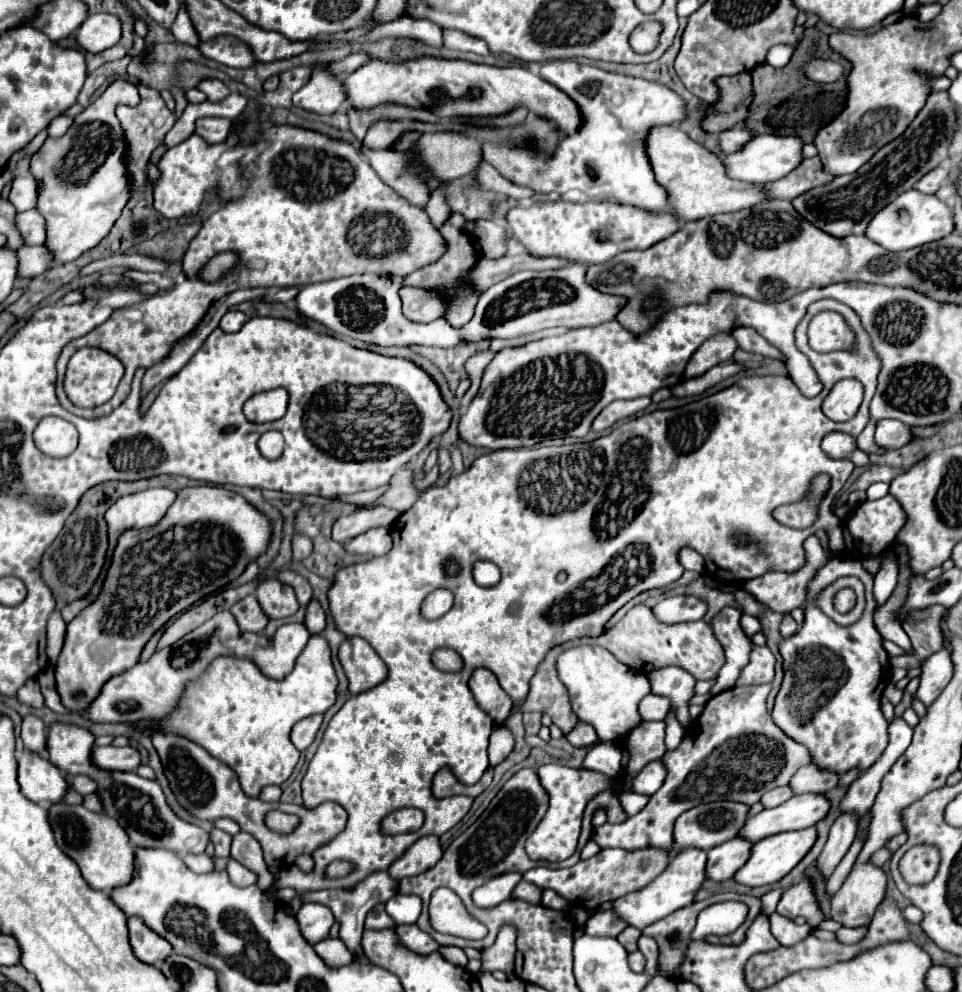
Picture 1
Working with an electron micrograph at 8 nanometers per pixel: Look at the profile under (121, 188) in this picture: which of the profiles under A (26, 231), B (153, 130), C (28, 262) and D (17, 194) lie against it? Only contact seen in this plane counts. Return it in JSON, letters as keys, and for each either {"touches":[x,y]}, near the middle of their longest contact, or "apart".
{"A":{"touches":[44,224]},"B":{"touches":[124,140]},"C":{"touches":[48,252]},"D":{"touches":[36,188]}}

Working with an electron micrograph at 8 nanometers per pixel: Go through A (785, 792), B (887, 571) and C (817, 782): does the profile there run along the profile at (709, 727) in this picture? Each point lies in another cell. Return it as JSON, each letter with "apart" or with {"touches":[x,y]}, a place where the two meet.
{"A":{"touches":[771,790]},"B":"apart","C":{"touches":[797,770]}}

